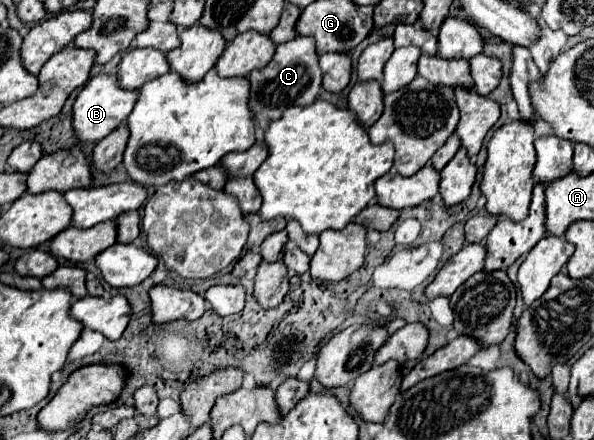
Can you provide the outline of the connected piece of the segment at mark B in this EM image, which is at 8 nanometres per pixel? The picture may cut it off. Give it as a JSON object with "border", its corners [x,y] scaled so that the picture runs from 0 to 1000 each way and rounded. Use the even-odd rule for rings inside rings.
{"border":[[[163,170],[146,184],[146,193],[133,207],[126,234],[123,234],[123,302],[133,325],[167,325],[173,311],[180,311],[190,293],[197,293],[221,257],[227,239],[231,211],[210,207],[197,193],[194,170]]]}

